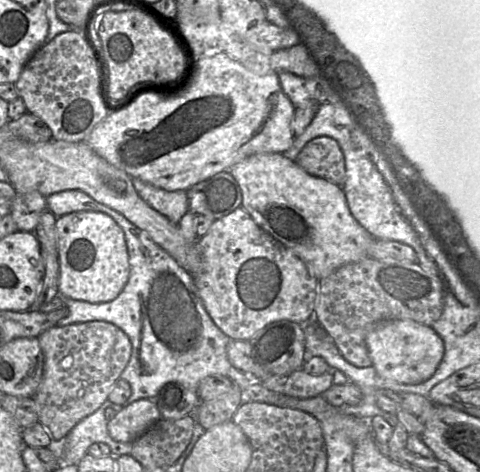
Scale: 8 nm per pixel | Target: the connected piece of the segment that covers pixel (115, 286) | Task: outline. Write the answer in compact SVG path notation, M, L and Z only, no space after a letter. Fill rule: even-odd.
M81 211L57 217L59 293L63 297L90 303L116 299L130 276L127 244L122 228L102 212Z

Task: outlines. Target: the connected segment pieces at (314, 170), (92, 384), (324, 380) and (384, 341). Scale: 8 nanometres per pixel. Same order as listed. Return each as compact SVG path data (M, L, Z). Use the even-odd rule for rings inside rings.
M321 136L308 142L295 160L305 172L342 187L345 182L345 159L336 140Z
M90 321L67 326L54 326L38 337L44 355L43 376L33 399L37 405L39 422L54 440L67 436L84 417L95 412L107 399L116 381L126 368L132 353L129 337L114 324Z
M303 368L291 373L282 387L282 394L299 399L323 396L334 385L333 371L312 375Z
M413 320L375 323L366 336L366 346L379 377L400 384L420 384L437 370L444 356L444 342L432 327Z

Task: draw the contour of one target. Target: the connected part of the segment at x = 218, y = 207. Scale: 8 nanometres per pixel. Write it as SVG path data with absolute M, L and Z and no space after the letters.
M221 171L186 190L189 212L217 220L242 205L242 192L230 171Z

